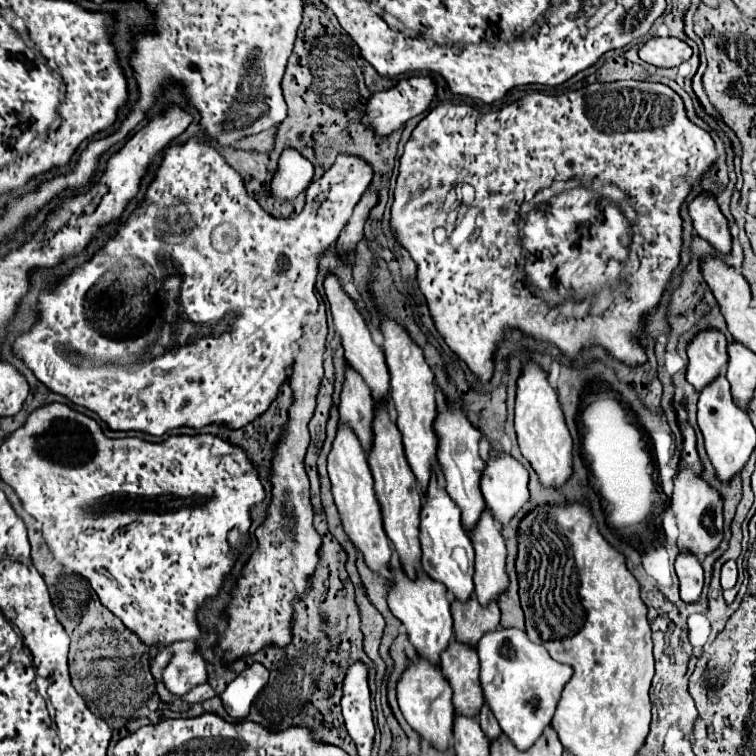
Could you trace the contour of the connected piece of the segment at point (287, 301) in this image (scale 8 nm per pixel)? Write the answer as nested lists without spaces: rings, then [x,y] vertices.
[[[198,136],[186,140],[184,144],[170,144],[164,150],[164,158],[154,174],[154,180],[150,182],[143,202],[126,218],[118,228],[112,232],[112,236],[106,240],[106,244],[96,250],[90,260],[60,282],[56,288],[44,290],[38,298],[44,298],[40,304],[40,318],[34,320],[32,328],[24,334],[20,334],[12,342],[12,354],[20,358],[26,368],[34,372],[34,376],[52,392],[70,398],[72,404],[84,406],[92,412],[96,412],[110,430],[122,430],[122,432],[146,432],[150,436],[162,436],[166,430],[190,426],[190,428],[204,428],[210,424],[224,426],[228,430],[238,430],[250,424],[258,414],[264,414],[268,406],[276,400],[276,394],[280,386],[288,380],[288,370],[294,366],[296,350],[294,344],[302,338],[302,328],[306,322],[306,316],[314,314],[318,308],[318,296],[314,292],[314,282],[318,274],[318,254],[326,248],[326,244],[332,244],[338,240],[340,230],[348,224],[354,206],[358,204],[364,190],[370,186],[374,178],[372,166],[352,154],[340,154],[336,162],[324,172],[322,178],[312,182],[306,190],[306,206],[304,210],[294,218],[274,218],[268,212],[262,210],[262,206],[248,196],[242,176],[222,158],[222,154],[210,146],[208,142],[202,142]]]

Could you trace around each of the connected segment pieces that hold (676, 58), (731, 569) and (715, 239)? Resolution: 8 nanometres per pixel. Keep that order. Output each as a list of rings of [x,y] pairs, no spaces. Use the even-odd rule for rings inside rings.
[[[650,38],[640,48],[638,56],[652,66],[674,68],[692,56],[692,48],[678,38]]]
[[[728,560],[724,566],[722,566],[722,574],[720,574],[720,580],[722,580],[722,588],[732,588],[736,584],[736,562],[734,560]]]
[[[712,194],[696,196],[688,204],[688,212],[694,222],[694,230],[702,238],[706,238],[716,250],[730,252],[732,238],[730,238],[730,230],[728,230],[728,220],[720,212]]]

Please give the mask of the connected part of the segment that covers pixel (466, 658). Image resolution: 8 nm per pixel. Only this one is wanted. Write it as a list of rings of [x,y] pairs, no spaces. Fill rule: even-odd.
[[[450,642],[448,650],[440,654],[440,668],[454,690],[454,710],[464,716],[478,716],[484,704],[480,686],[480,666],[476,650],[460,646],[460,642]]]

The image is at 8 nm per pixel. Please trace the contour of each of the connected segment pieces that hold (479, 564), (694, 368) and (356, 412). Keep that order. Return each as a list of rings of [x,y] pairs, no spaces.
[[[488,508],[482,510],[476,526],[468,530],[474,544],[474,596],[484,606],[508,588],[508,574],[504,568],[506,546],[504,538]]]
[[[714,328],[698,332],[688,342],[688,346],[686,346],[686,354],[688,354],[686,380],[696,390],[702,390],[720,372],[724,372],[724,368],[728,364],[726,346],[728,346],[726,336]]]
[[[346,364],[344,386],[342,386],[340,406],[338,406],[340,422],[348,422],[356,430],[356,436],[366,452],[370,452],[372,448],[372,430],[370,430],[372,416],[374,416],[372,406],[374,406],[374,398],[366,382],[362,382],[360,374],[356,374],[356,370],[352,370]]]

